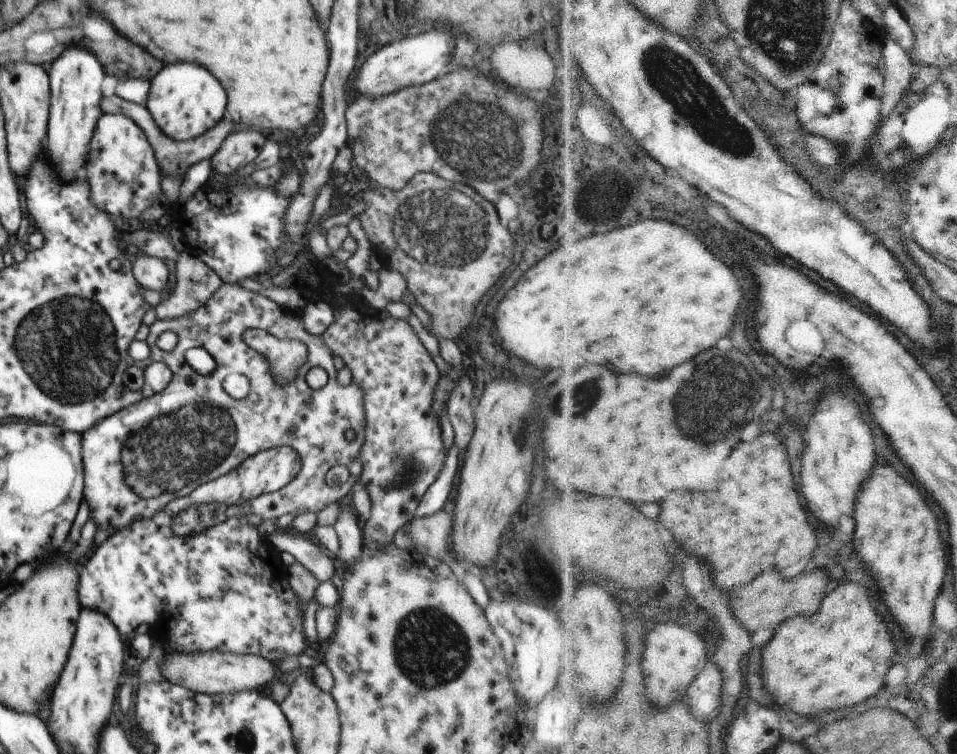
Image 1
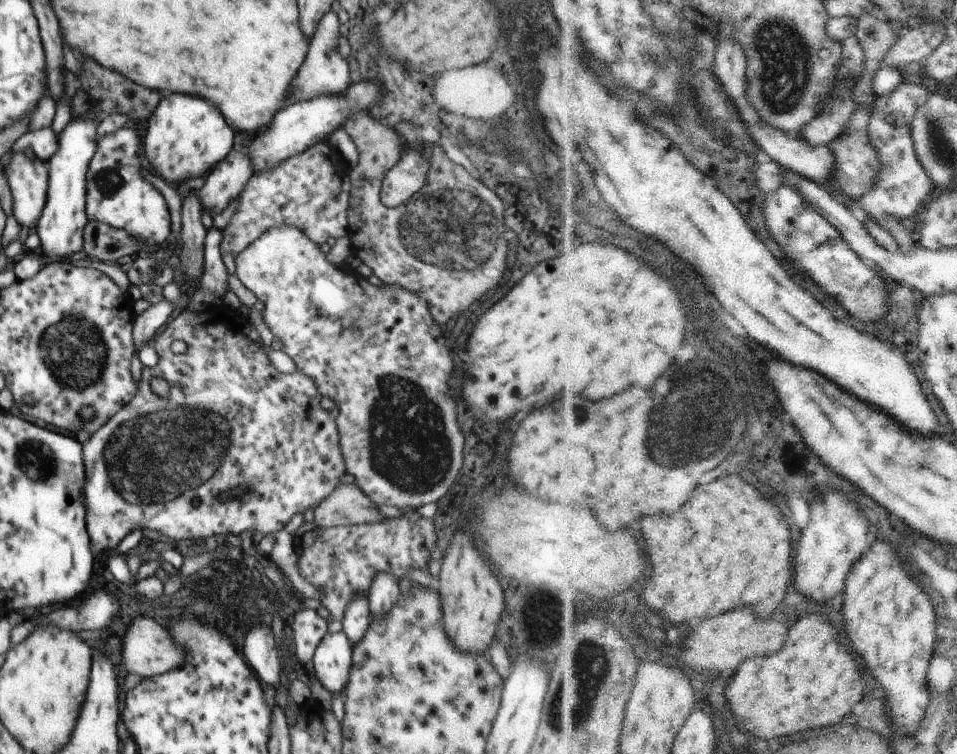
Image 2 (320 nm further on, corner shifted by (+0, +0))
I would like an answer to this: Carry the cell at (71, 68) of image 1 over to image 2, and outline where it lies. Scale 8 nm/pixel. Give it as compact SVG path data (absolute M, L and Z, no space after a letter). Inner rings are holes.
M91 112L81 120L72 120L57 137L57 153L48 161L50 163L47 201L36 226L41 245L39 256L44 262L67 260L74 252L83 249L83 230L88 224L85 202L87 197L86 173L89 162L97 147L97 126Z

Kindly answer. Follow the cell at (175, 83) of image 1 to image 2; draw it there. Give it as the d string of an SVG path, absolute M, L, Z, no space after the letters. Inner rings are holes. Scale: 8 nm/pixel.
M172 94L172 96L158 103L147 121L148 128L146 128L144 142L142 142L143 152L152 165L154 174L164 181L173 182L174 186L180 185L180 182L187 178L201 177L204 172L212 170L218 163L221 163L228 155L232 154L234 132L226 123L223 114L212 103L204 102L200 98L184 96L184 94Z

